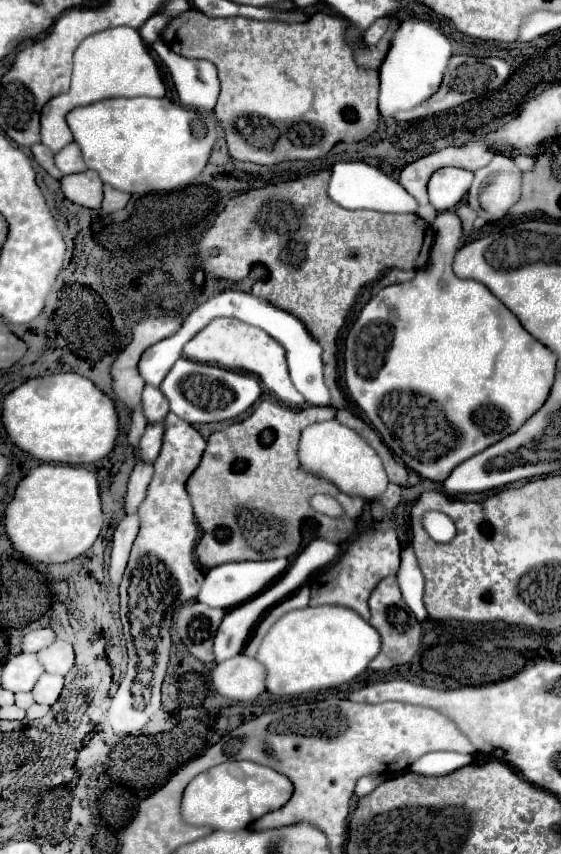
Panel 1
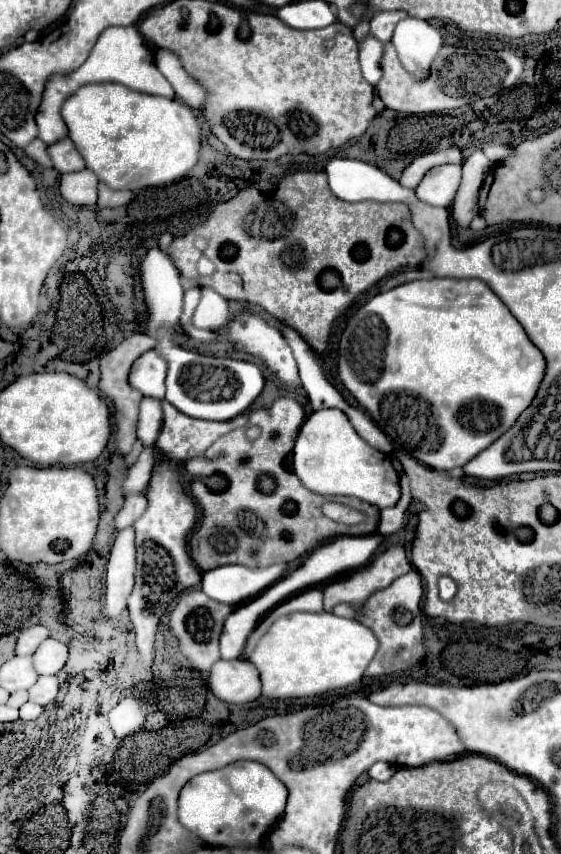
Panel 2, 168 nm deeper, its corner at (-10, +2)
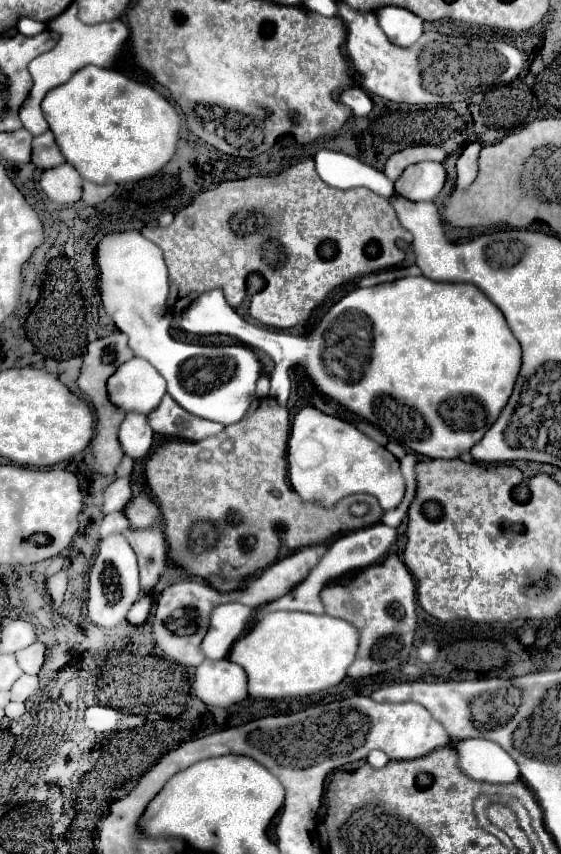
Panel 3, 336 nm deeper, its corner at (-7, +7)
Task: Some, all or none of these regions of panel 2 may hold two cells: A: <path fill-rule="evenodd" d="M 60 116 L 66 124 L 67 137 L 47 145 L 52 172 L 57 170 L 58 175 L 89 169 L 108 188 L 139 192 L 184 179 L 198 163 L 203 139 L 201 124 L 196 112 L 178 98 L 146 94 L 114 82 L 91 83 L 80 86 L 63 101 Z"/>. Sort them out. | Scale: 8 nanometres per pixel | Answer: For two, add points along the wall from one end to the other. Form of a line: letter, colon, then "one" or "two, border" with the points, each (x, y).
A: two, border (66, 137), (73, 144), (86, 168)

